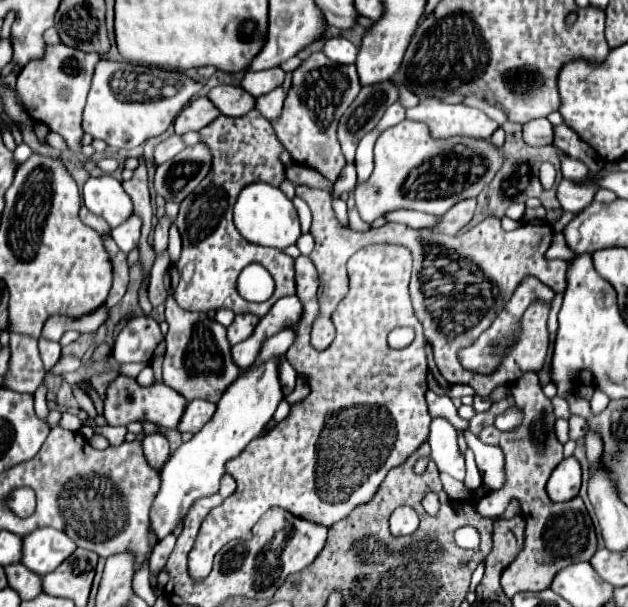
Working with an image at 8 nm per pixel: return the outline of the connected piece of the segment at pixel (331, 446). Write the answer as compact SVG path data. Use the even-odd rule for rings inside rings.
M371 245L363 251L355 253L347 263L349 291L347 297L339 303L332 315L336 329L335 341L325 349L317 351L309 343L311 327L317 317L317 290L319 278L313 261L305 255L295 259L295 281L297 281L297 297L303 303L303 317L293 327L297 331L295 343L287 351L287 361L309 377L311 393L291 405L291 413L285 421L277 423L277 427L253 439L237 459L227 463L227 473L237 481L237 491L227 497L219 507L211 509L205 517L197 541L189 553L189 575L195 581L201 581L209 575L215 553L229 541L251 539L253 525L261 519L261 515L271 507L281 507L299 519L309 519L313 523L321 523L323 527L331 527L333 523L345 519L355 507L369 503L377 493L385 475L405 463L405 459L419 449L421 443L429 437L431 415L425 403L427 391L427 355L425 355L425 337L421 323L417 321L411 299L409 299L409 279L411 279L413 257L411 251L403 245ZM395 327L413 327L415 339L405 349L391 349L387 343L387 335Z

